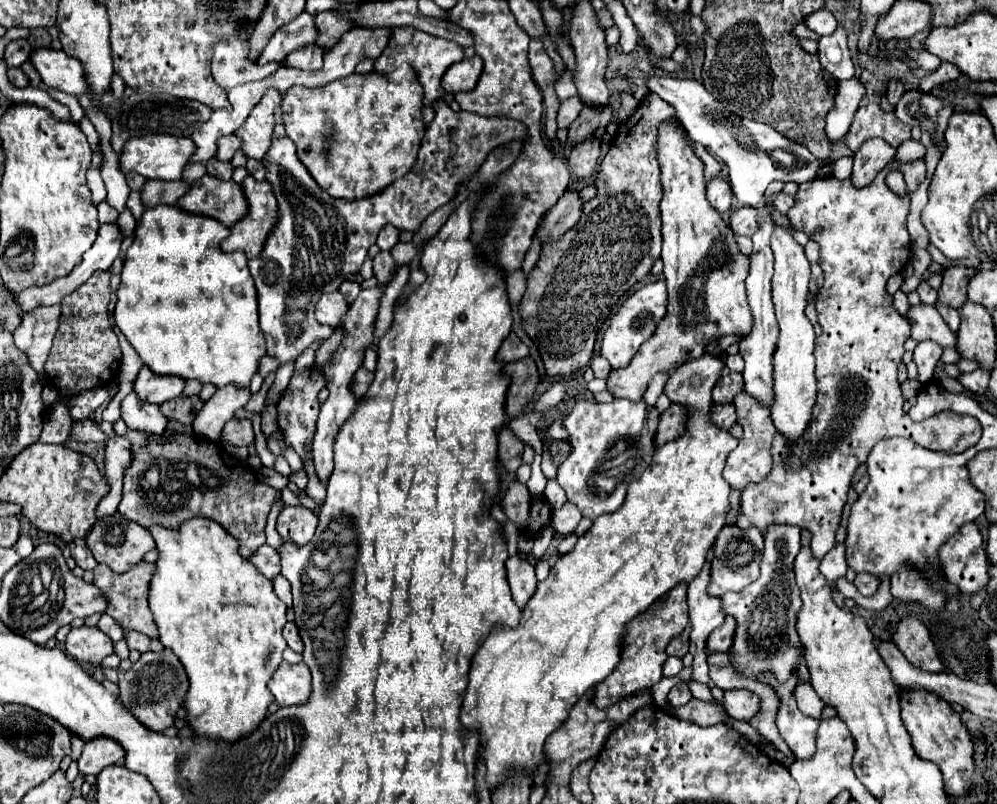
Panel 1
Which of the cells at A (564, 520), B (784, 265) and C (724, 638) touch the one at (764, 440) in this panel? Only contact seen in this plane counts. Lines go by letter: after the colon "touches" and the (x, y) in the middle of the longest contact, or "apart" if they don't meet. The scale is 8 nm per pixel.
A: apart
B: touches (772, 420)
C: apart

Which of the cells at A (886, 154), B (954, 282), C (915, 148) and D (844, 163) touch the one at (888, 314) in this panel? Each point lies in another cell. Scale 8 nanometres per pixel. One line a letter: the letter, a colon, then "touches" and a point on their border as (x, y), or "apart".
A: touches (872, 180)
B: apart
C: touches (908, 161)
D: touches (838, 178)

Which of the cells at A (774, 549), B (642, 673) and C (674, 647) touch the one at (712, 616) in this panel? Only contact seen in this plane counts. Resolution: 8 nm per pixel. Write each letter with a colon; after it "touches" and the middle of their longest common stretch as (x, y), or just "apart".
A: touches (723, 606)
B: touches (687, 604)
C: touches (689, 638)

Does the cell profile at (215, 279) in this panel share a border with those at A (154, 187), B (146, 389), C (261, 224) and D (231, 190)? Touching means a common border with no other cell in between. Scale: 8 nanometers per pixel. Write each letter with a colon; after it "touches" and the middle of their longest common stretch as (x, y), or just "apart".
A: touches (161, 204)
B: touches (164, 374)
C: touches (231, 251)
D: touches (202, 215)

